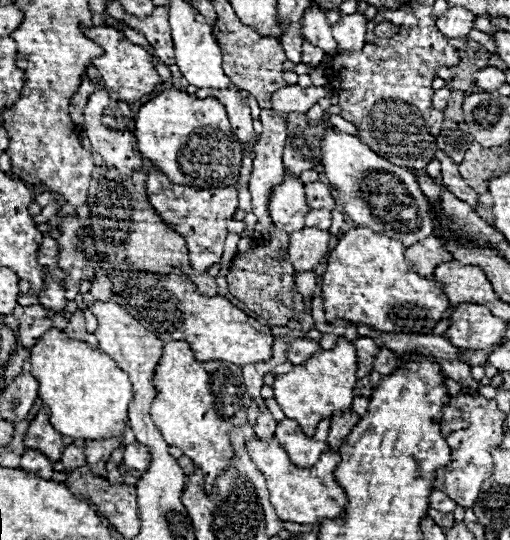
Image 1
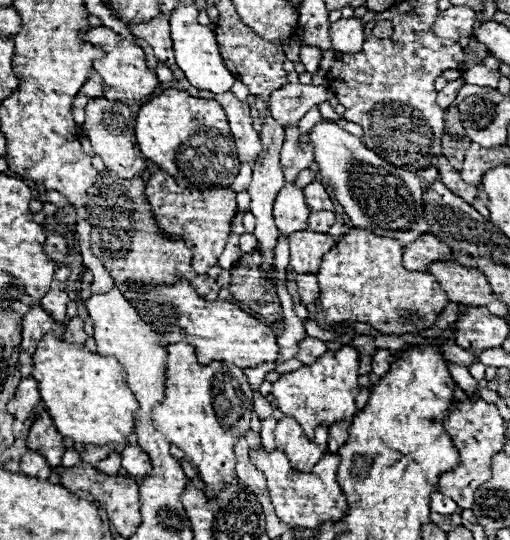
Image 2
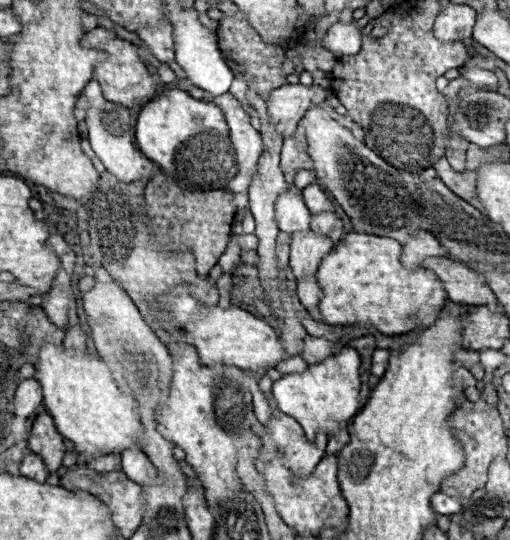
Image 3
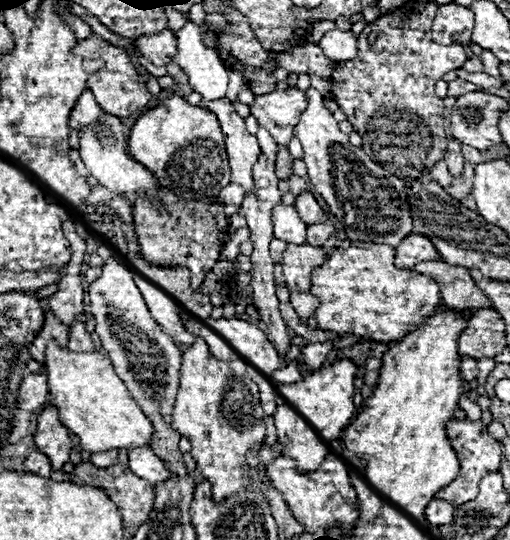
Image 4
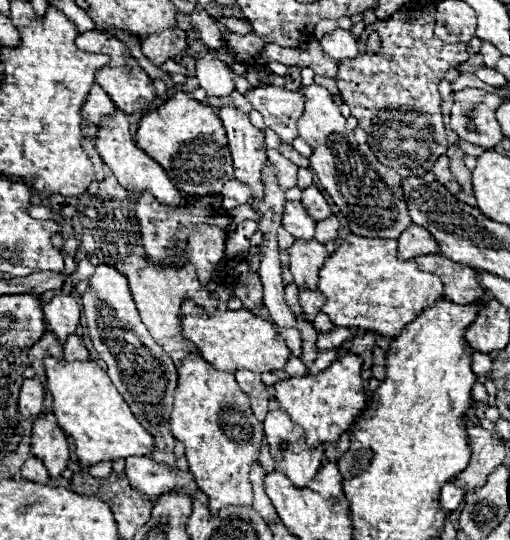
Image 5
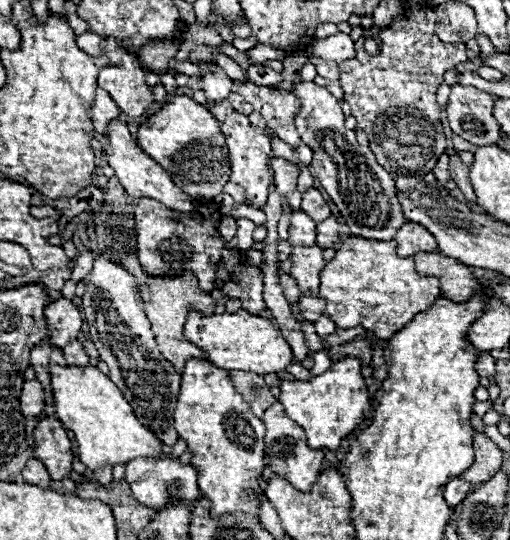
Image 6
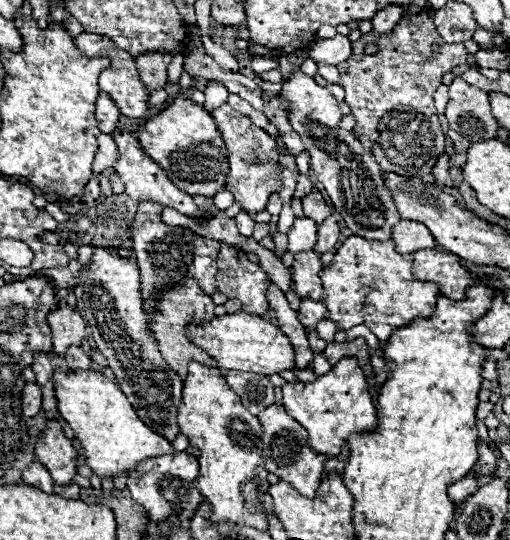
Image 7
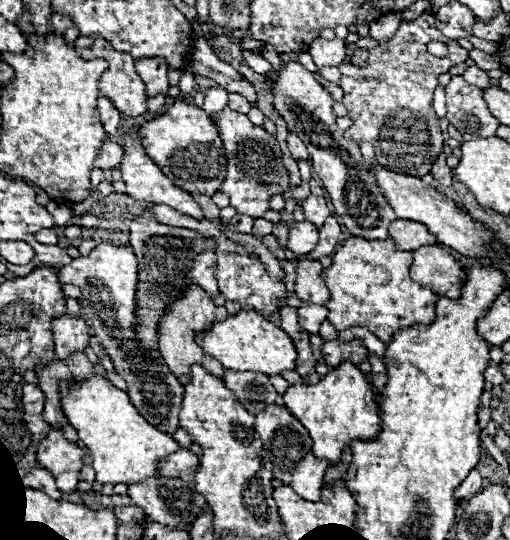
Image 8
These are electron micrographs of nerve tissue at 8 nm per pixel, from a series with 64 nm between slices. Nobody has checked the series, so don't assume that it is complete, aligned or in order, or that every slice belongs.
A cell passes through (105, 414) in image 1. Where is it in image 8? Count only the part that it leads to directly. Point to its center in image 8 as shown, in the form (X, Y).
(124, 448)

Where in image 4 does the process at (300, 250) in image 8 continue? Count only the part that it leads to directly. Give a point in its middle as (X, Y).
(288, 227)

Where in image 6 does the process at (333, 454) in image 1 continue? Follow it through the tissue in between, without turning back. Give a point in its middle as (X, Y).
(321, 520)

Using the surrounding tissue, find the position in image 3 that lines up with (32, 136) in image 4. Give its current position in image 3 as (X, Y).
(43, 123)

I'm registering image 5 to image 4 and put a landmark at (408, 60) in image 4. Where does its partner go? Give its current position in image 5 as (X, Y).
(410, 57)

